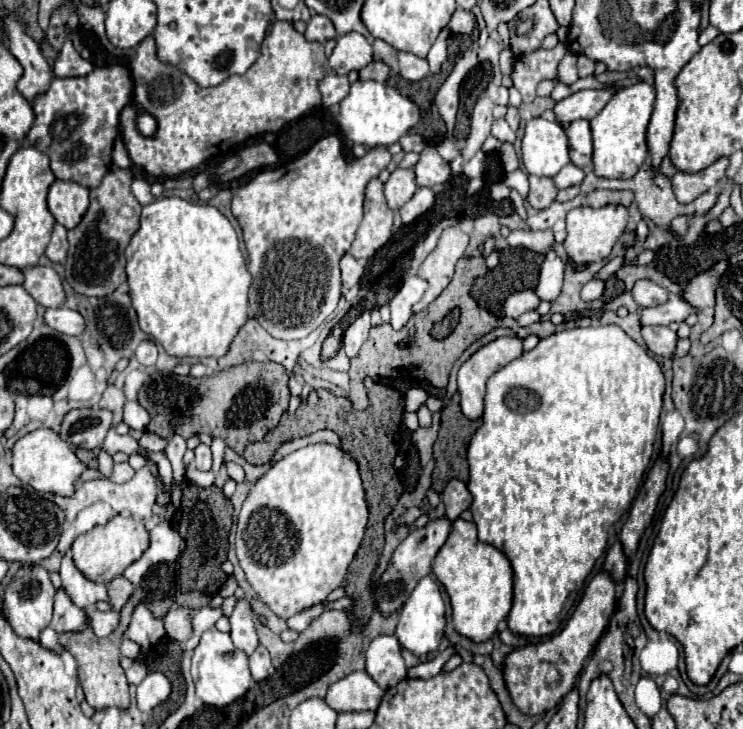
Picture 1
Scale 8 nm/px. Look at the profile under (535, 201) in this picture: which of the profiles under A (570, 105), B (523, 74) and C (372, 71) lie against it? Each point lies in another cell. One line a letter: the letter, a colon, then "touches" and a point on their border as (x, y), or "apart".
A: apart
B: apart
C: apart

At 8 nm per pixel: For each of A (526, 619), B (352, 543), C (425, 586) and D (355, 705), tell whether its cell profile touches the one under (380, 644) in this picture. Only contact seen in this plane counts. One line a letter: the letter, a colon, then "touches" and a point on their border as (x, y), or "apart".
A: apart
B: apart
C: touches (399, 641)
D: touches (374, 680)

